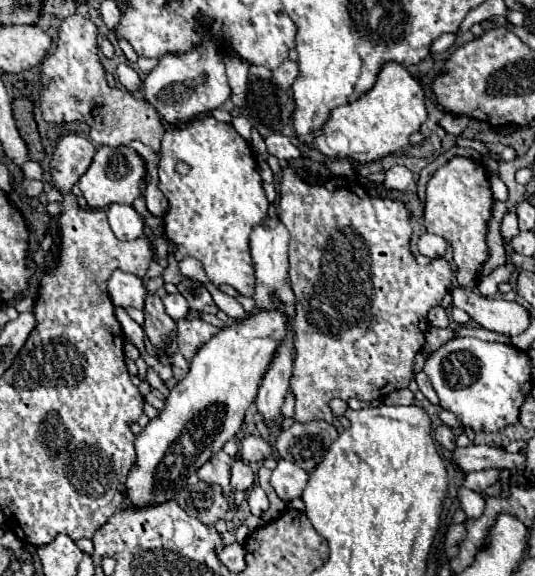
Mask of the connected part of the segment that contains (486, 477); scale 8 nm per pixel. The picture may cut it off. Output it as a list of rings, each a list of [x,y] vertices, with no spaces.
[[[483,469],[483,471],[471,471],[463,475],[463,485],[467,489],[473,489],[485,497],[485,489],[491,483],[499,481],[499,469]]]

